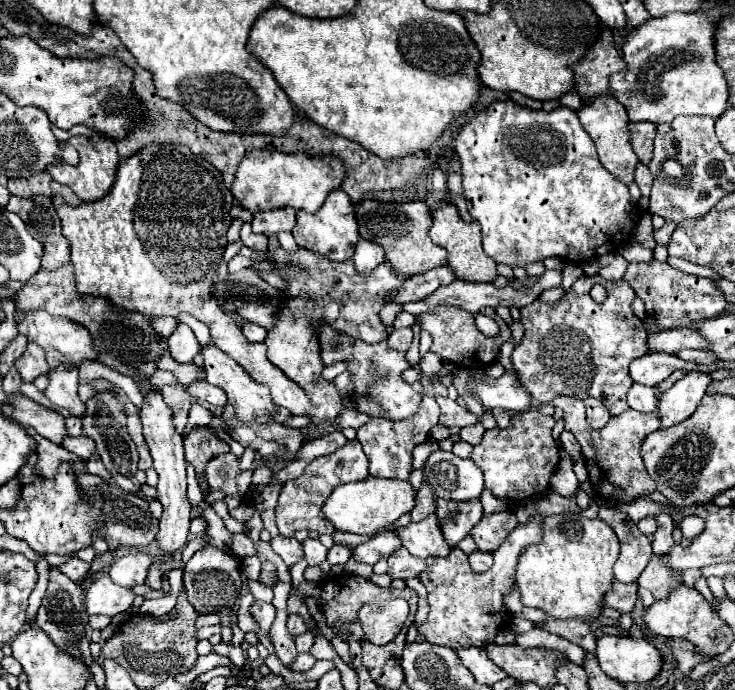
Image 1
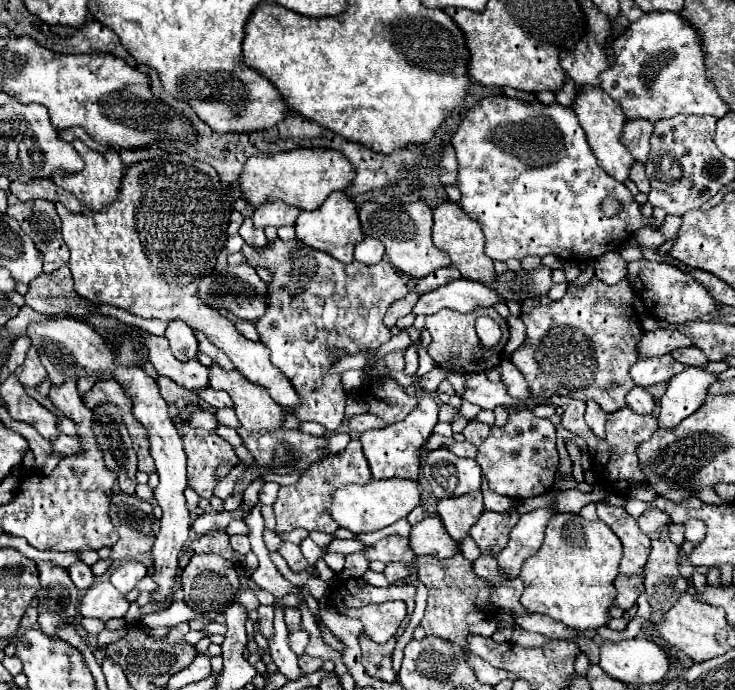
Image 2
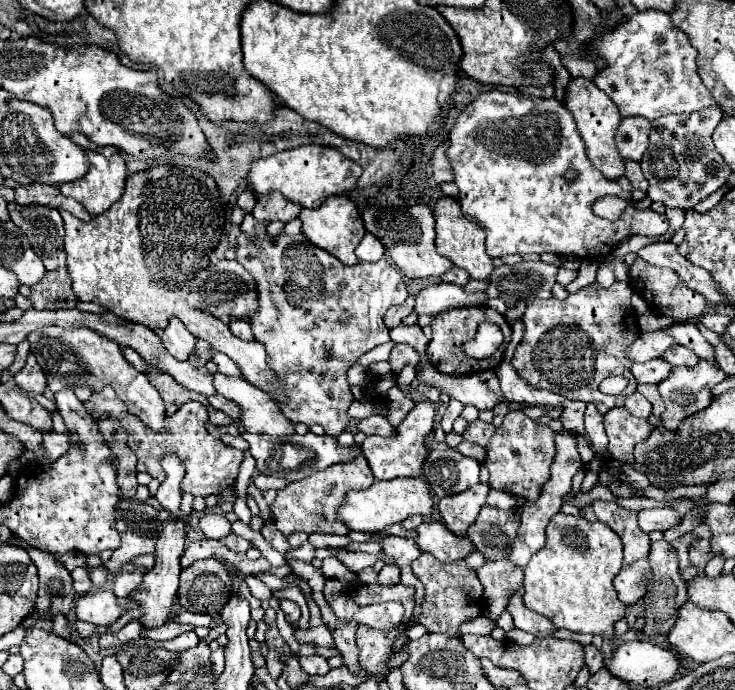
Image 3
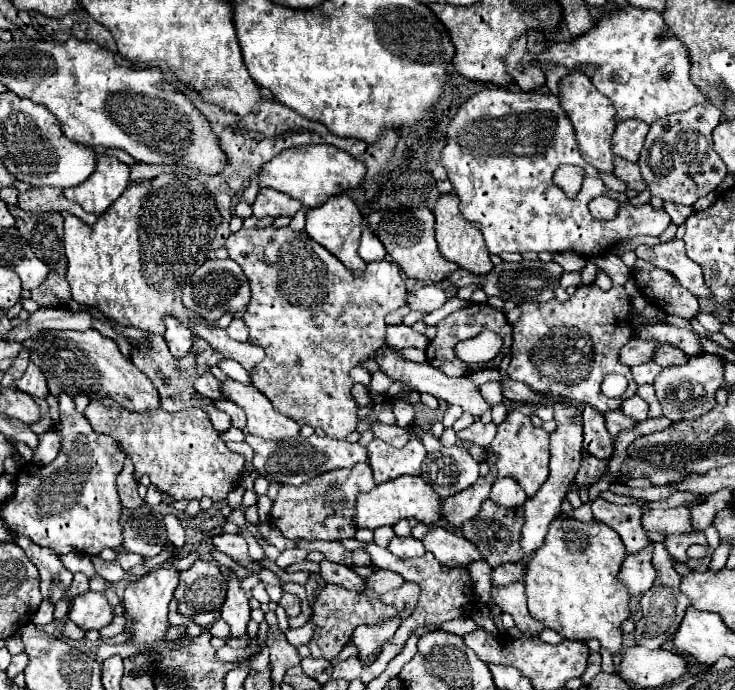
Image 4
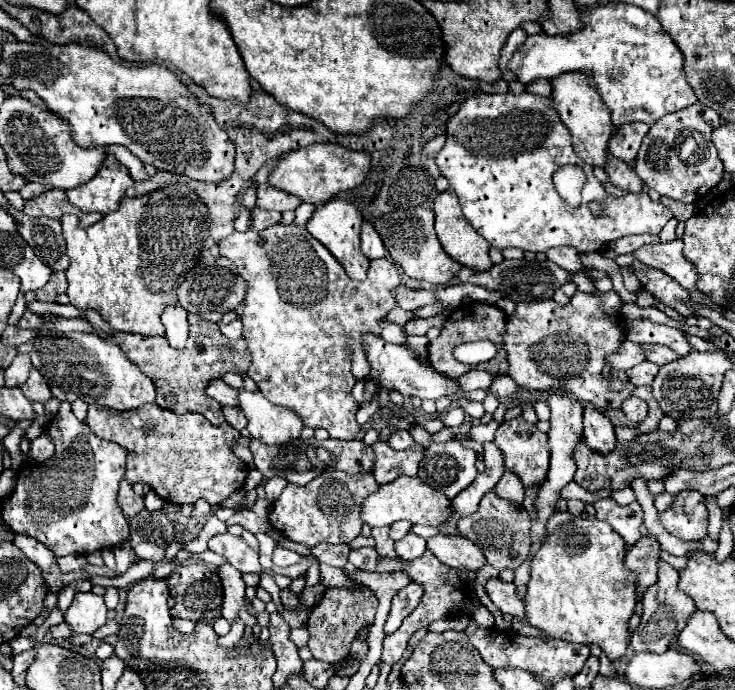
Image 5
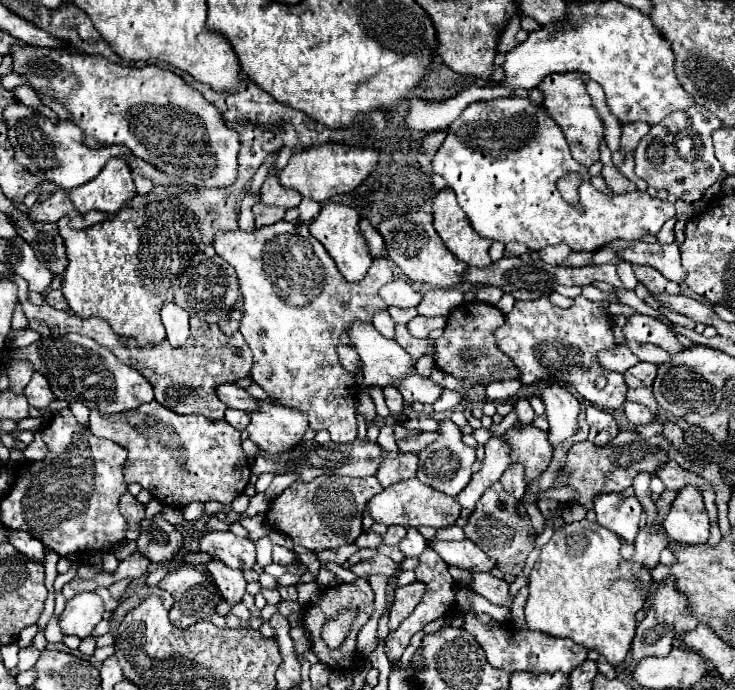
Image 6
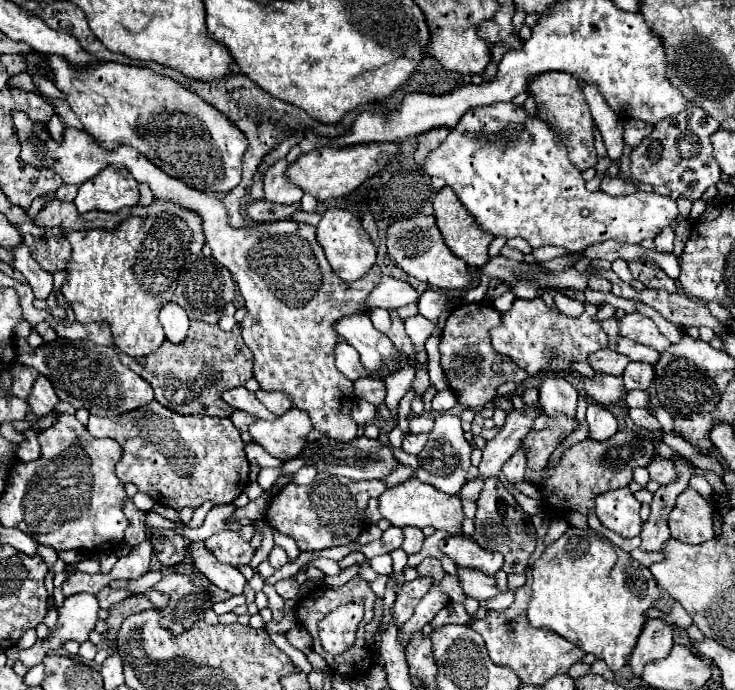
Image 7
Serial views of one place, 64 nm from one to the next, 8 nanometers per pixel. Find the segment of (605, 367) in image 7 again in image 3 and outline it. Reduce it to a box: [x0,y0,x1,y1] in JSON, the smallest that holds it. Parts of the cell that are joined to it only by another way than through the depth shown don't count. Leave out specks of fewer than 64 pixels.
[628,330,676,362]

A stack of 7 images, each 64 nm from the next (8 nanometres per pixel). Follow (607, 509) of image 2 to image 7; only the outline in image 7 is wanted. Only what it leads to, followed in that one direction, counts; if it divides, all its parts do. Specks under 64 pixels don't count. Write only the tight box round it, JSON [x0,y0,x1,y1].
[596,488,642,538]

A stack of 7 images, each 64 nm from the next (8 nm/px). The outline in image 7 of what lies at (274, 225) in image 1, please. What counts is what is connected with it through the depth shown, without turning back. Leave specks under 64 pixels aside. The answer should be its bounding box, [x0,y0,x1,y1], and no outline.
[264,158,302,204]

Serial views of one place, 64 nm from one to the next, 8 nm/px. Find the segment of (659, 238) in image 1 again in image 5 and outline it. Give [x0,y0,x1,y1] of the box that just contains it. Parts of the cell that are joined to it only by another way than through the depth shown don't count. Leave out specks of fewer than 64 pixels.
[662,198,696,222]

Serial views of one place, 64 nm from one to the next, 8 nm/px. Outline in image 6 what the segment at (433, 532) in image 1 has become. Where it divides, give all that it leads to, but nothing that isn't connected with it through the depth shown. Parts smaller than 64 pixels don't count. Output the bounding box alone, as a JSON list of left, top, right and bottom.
[434,538,496,572]

